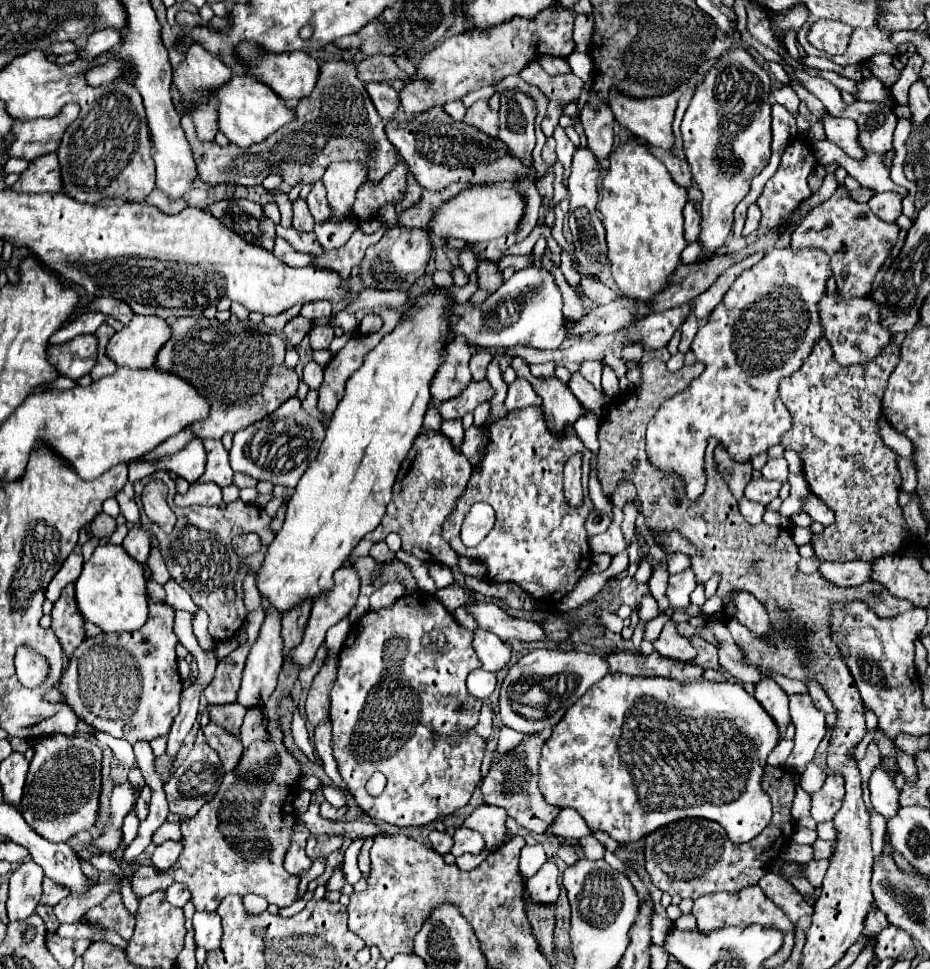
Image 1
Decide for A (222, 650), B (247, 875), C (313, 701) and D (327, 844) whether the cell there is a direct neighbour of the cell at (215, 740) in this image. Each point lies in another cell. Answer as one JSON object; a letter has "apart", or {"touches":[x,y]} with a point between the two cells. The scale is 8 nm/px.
{"A":"apart","B":{"touches":[236,763]},"C":"apart","D":"apart"}

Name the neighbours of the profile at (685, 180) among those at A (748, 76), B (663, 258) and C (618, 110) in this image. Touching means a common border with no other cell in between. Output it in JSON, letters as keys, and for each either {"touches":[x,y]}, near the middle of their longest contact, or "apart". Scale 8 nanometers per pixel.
{"A":{"touches":[690,170]},"B":{"touches":[666,168]},"C":{"touches":[659,147]}}

